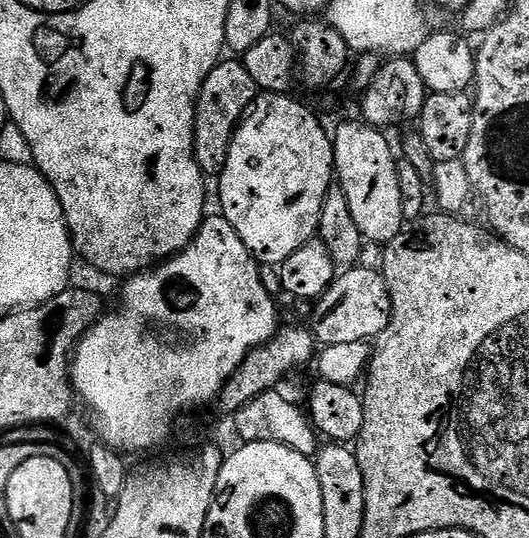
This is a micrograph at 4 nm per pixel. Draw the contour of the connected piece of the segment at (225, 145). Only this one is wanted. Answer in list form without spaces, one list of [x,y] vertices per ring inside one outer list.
[[[219,60],[212,72],[208,72],[208,80],[200,88],[198,107],[194,117],[194,151],[207,179],[217,180],[222,177],[228,164],[228,152],[232,148],[234,133],[254,104],[254,99],[260,93],[259,79],[255,71],[245,66],[245,61],[226,62]]]

